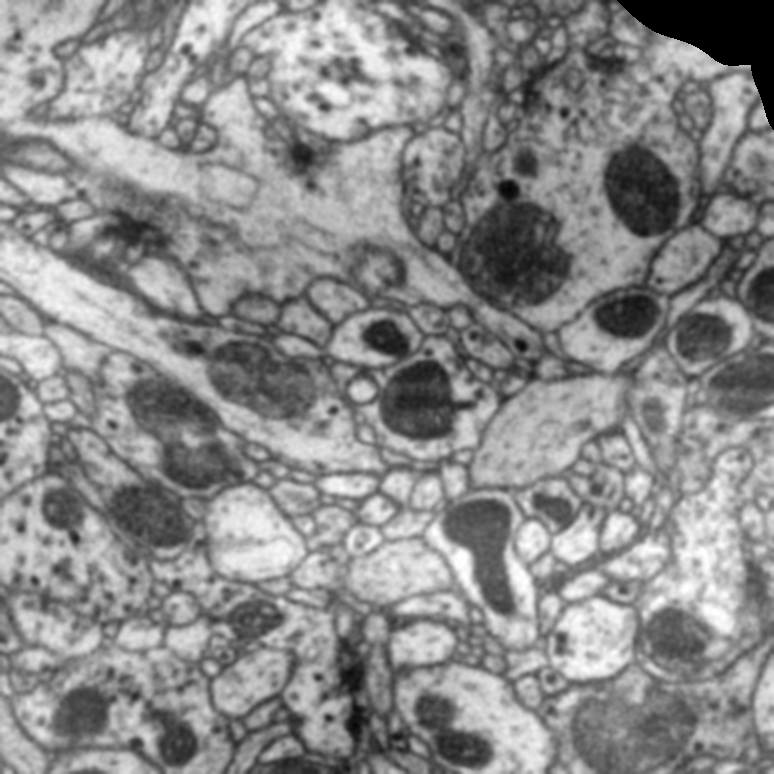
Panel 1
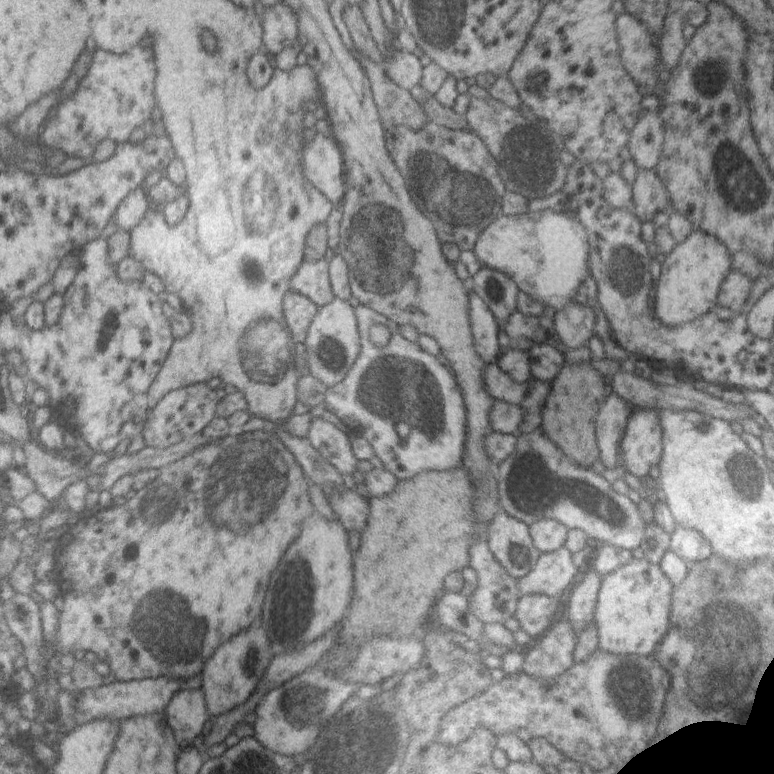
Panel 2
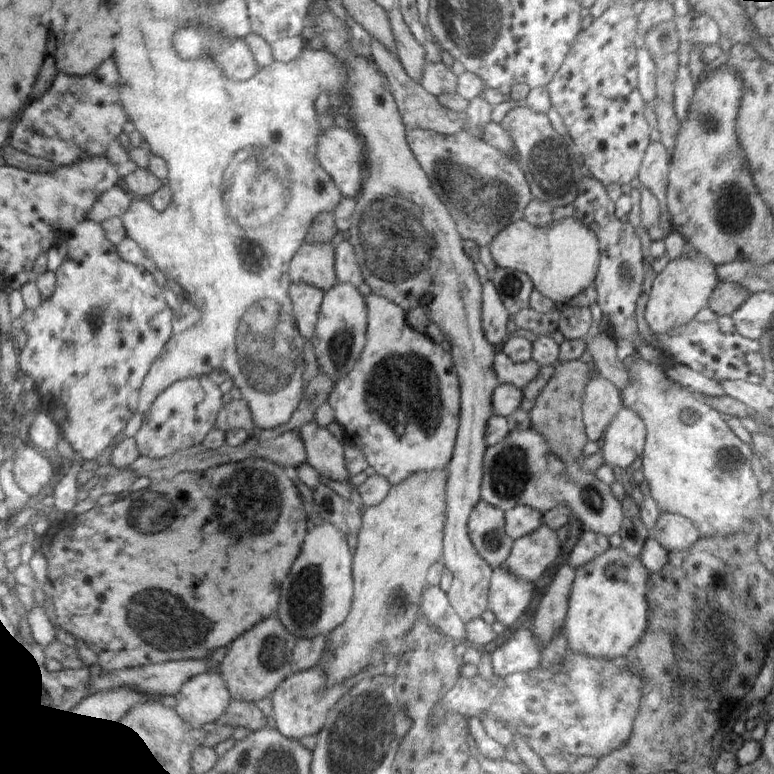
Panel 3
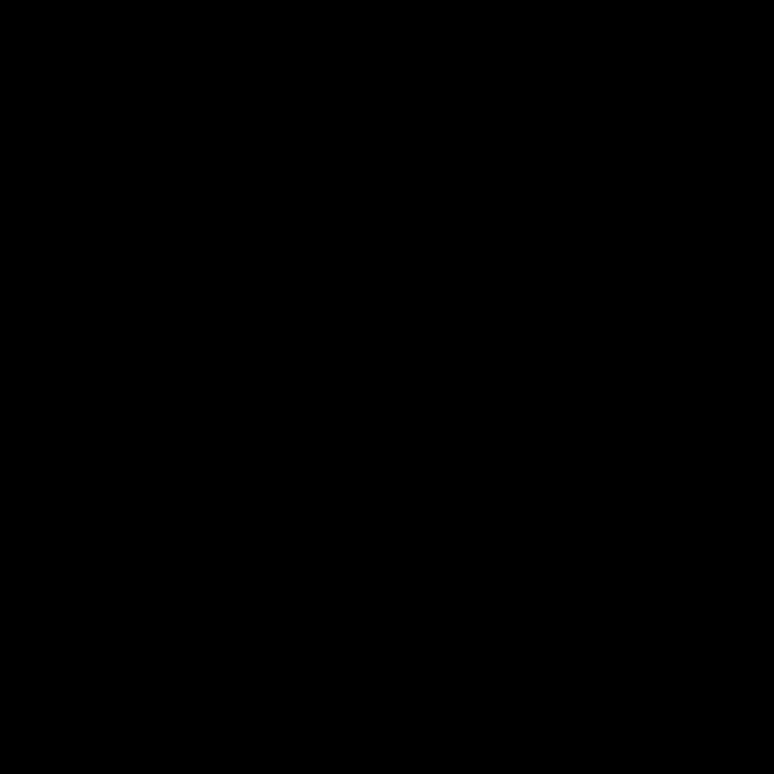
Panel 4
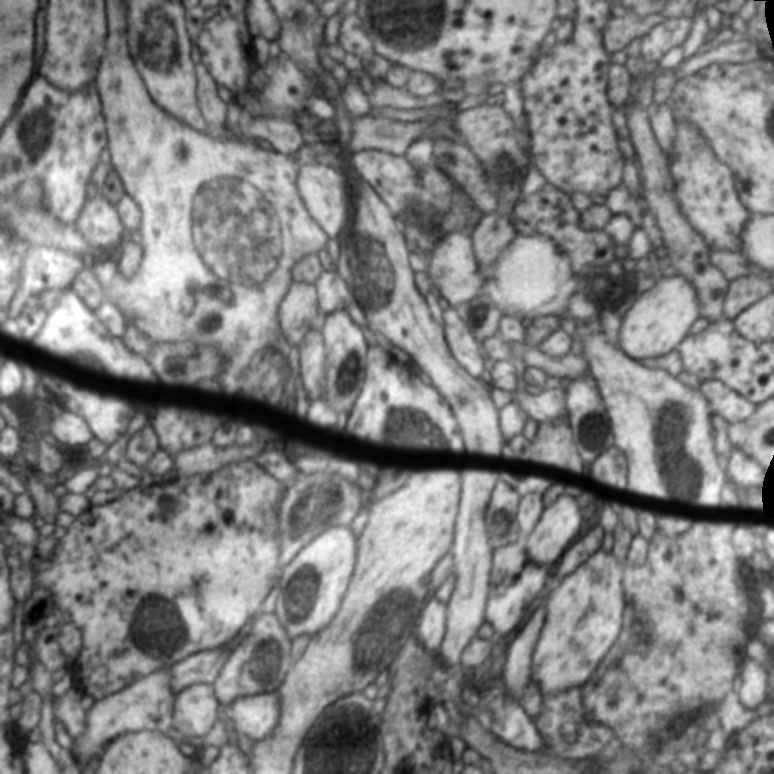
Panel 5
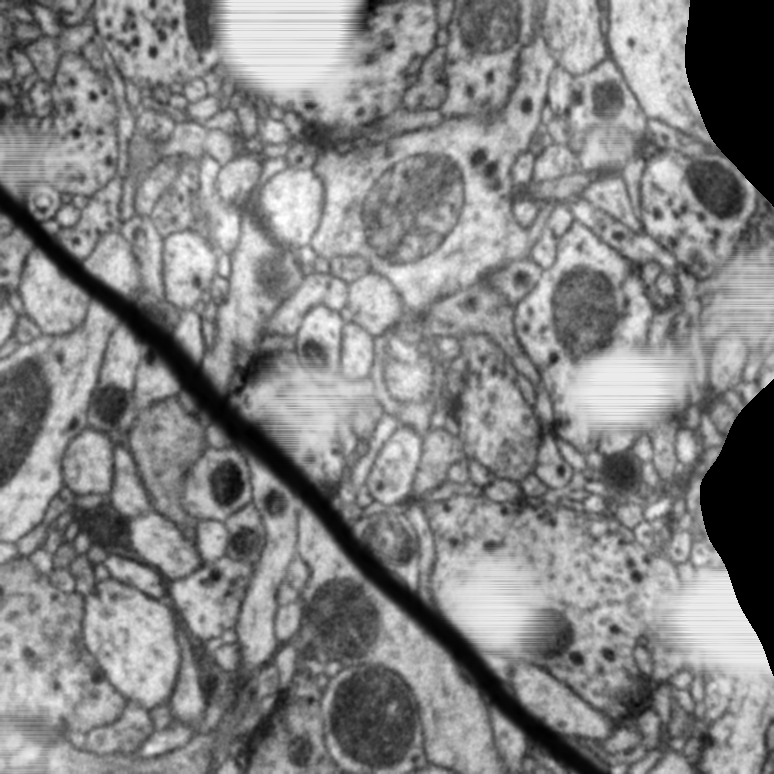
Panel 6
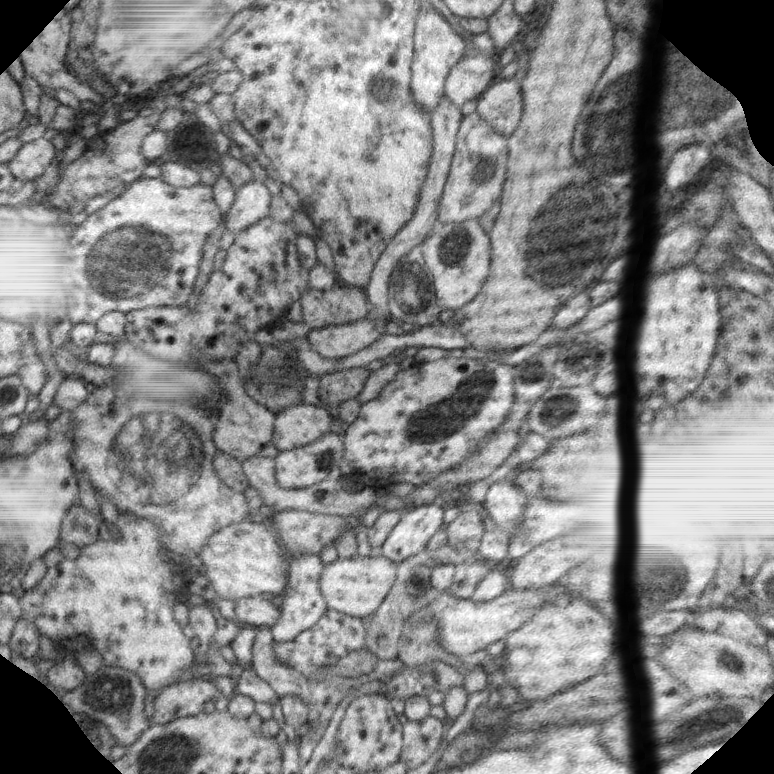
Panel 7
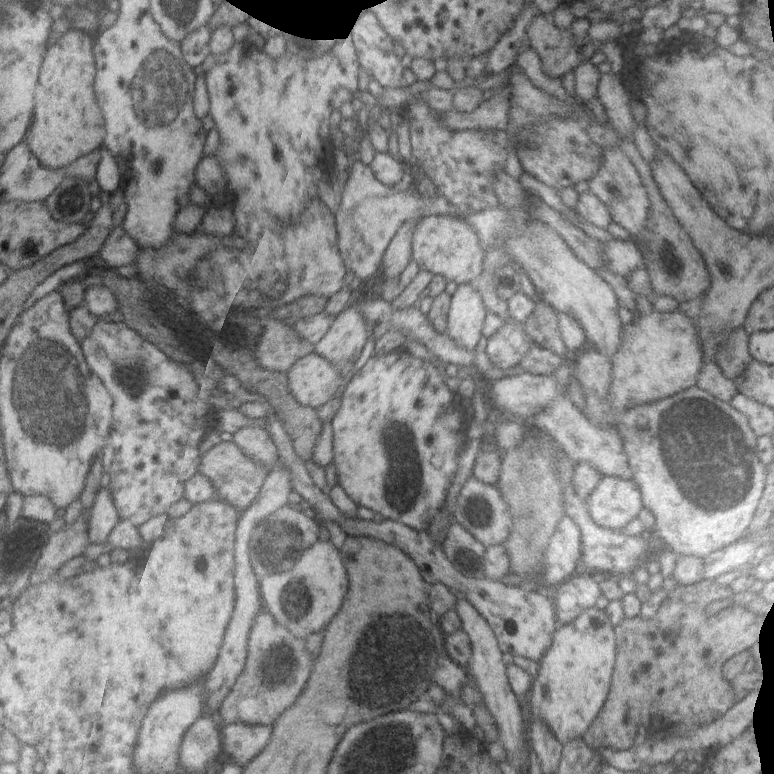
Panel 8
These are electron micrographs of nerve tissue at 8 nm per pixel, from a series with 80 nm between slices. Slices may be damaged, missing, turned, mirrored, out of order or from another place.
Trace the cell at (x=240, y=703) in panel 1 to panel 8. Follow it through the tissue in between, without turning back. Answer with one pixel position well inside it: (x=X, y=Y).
(x=663, y=355)

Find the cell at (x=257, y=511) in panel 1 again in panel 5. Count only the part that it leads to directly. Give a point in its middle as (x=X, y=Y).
(x=529, y=284)

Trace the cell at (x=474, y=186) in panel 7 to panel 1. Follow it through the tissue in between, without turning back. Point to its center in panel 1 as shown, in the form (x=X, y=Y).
(x=684, y=261)

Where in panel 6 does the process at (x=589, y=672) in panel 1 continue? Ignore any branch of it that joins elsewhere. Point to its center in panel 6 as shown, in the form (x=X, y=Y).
(x=133, y=639)

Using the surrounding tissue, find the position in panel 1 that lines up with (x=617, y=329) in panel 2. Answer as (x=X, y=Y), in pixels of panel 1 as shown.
(x=313, y=612)

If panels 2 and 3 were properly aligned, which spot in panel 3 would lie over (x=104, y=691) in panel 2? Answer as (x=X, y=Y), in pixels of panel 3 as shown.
(x=97, y=677)

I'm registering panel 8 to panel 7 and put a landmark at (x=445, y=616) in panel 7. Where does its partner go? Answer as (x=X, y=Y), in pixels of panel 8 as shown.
(x=553, y=287)

